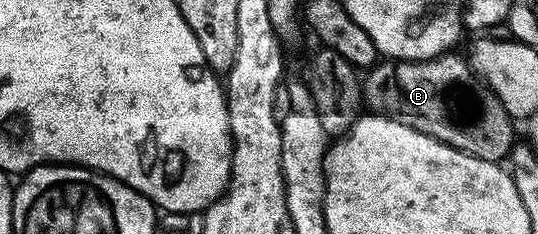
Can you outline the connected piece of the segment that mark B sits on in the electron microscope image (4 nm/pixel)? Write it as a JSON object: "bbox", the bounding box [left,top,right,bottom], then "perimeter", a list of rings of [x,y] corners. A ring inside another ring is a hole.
{"bbox":[362,53,517,161],"perimeter":[[[455,53],[437,59],[376,62],[366,72],[362,85],[363,102],[374,114],[412,127],[481,161],[506,160],[517,142],[516,124],[509,112],[485,82],[477,82],[468,60],[458,59]],[[467,91],[471,91],[471,95]]]}

